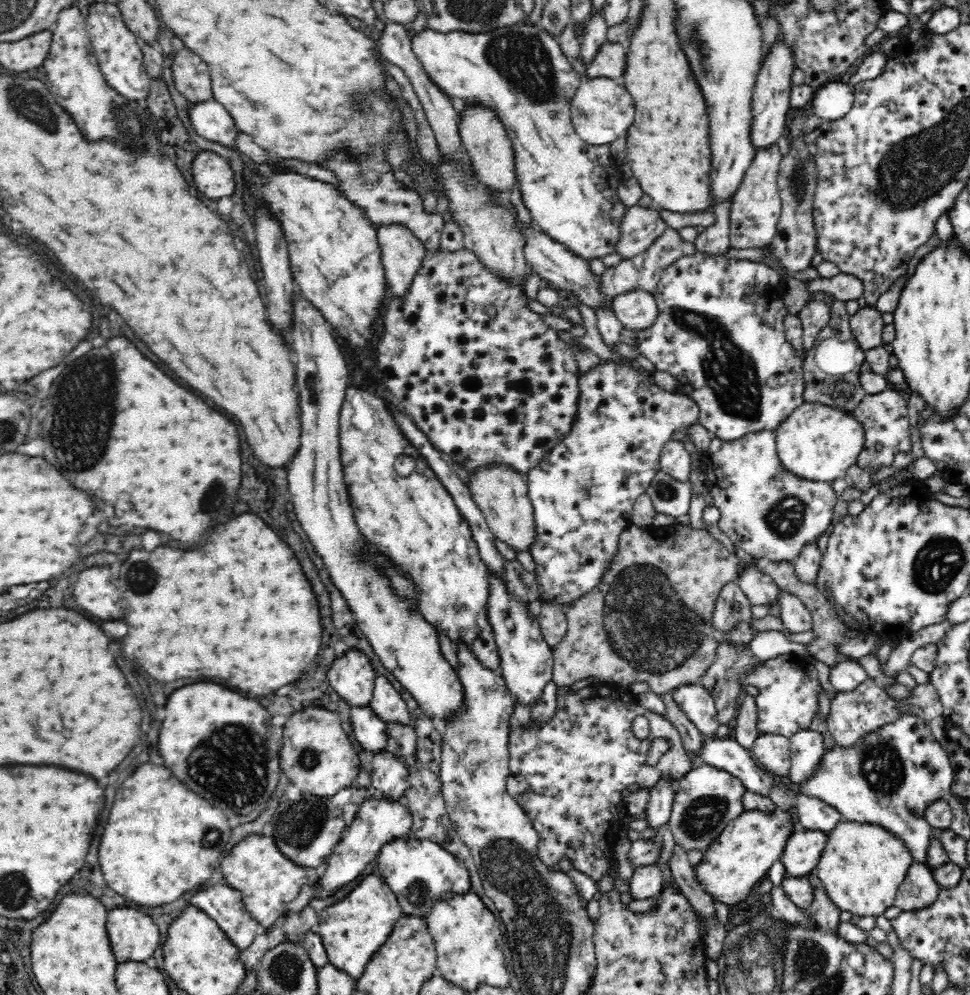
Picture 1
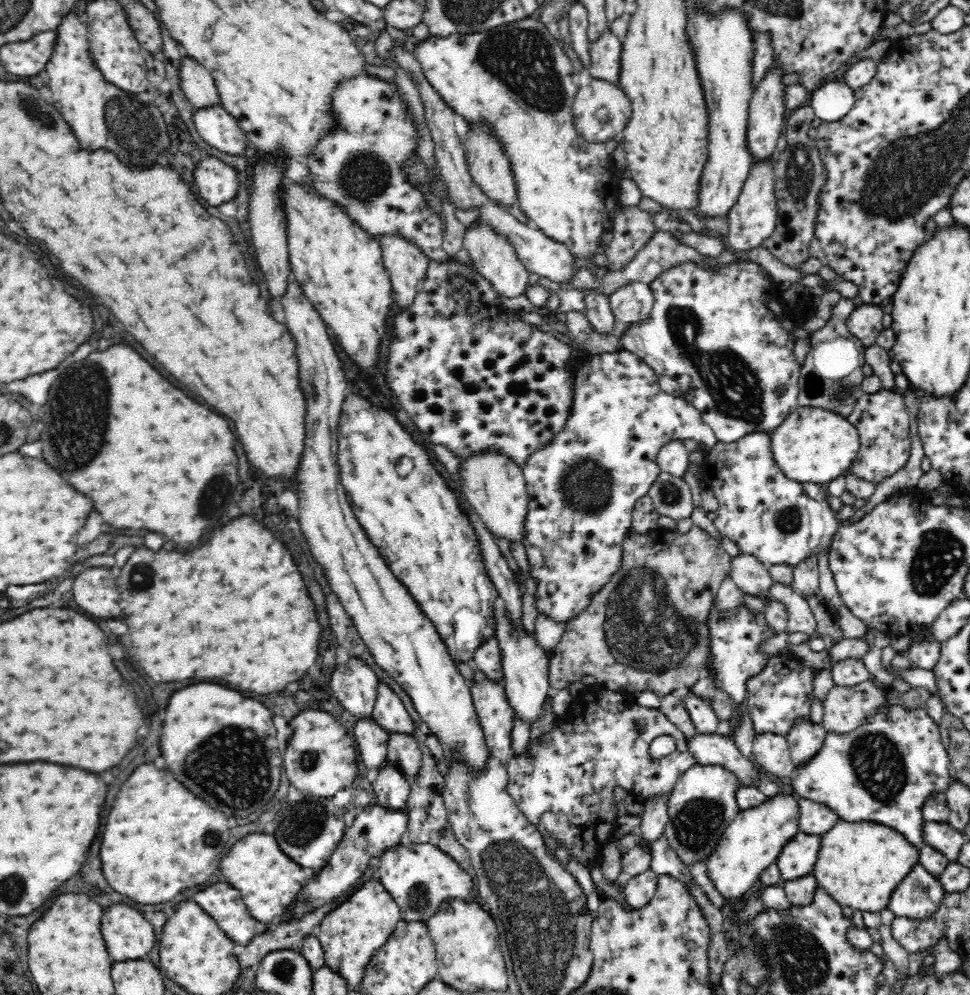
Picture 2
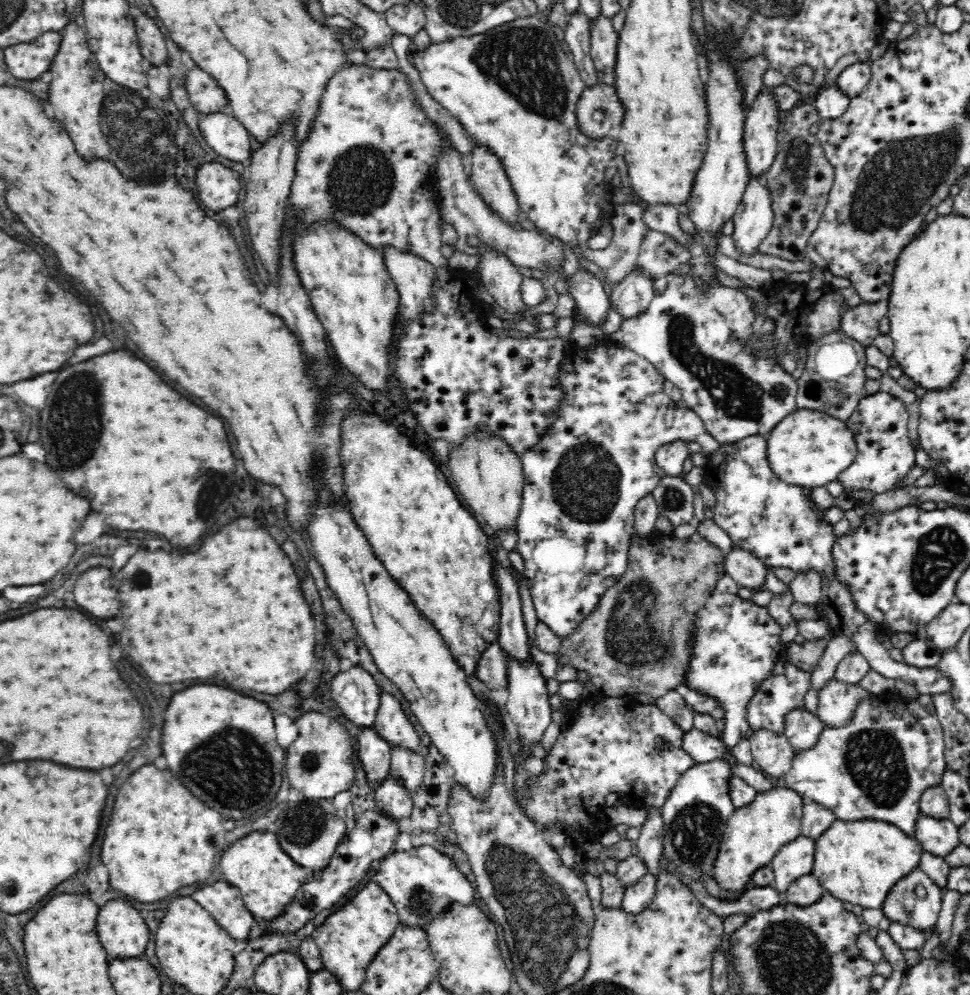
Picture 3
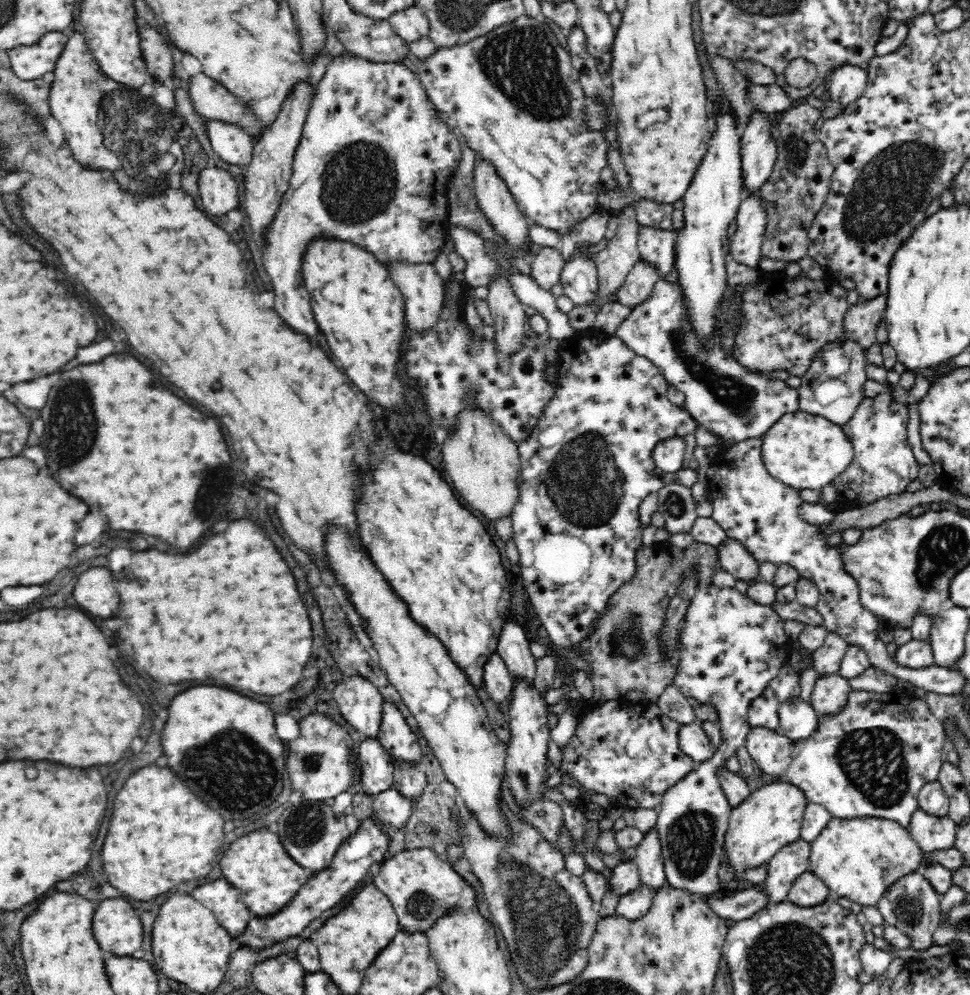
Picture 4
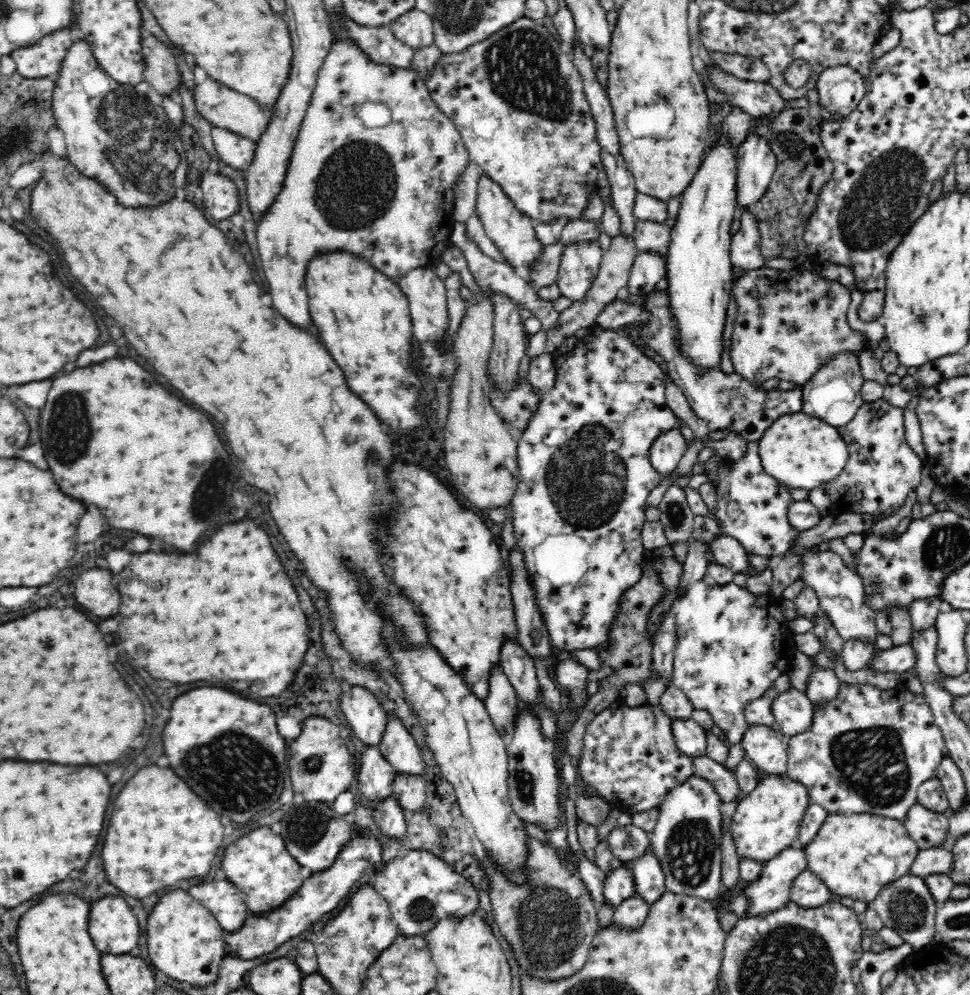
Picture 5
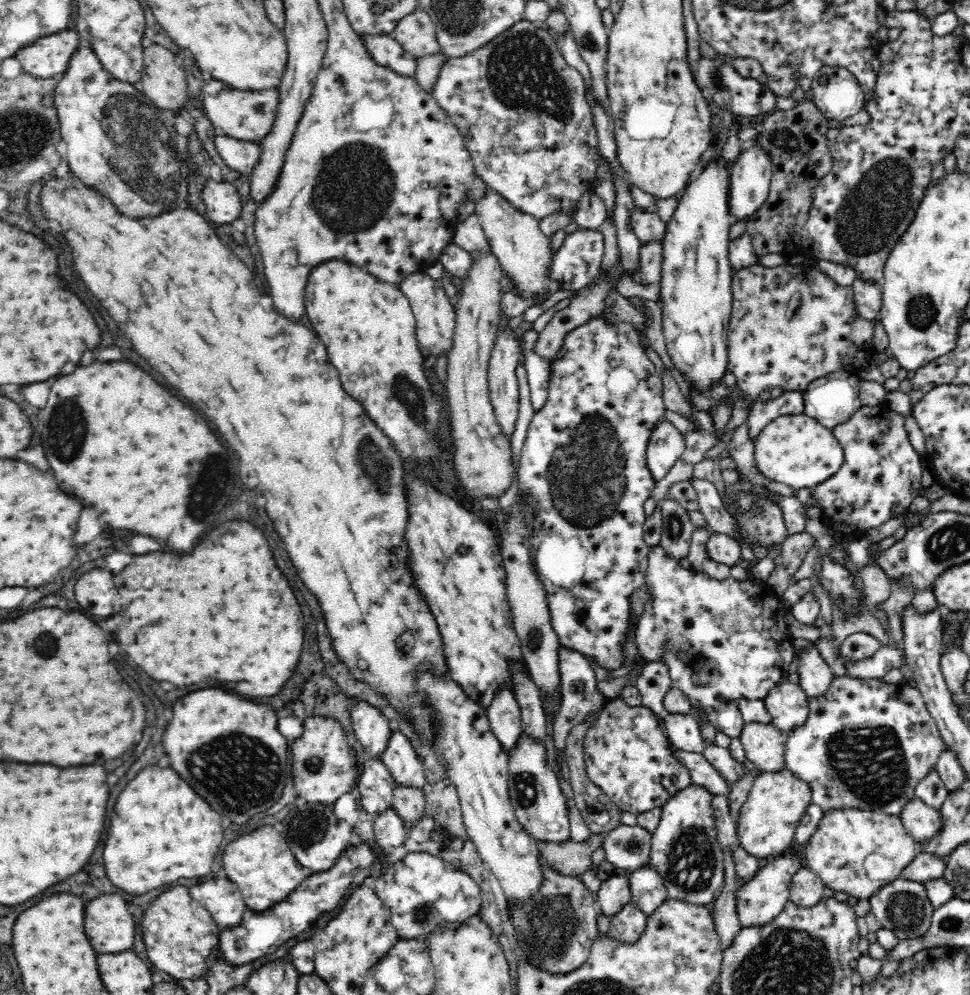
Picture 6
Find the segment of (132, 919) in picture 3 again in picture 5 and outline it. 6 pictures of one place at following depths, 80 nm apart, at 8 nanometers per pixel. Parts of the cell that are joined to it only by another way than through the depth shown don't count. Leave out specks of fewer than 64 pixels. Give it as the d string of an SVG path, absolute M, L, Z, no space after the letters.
M108 896L92 904L90 938L104 954L128 954L140 936L140 924L120 896Z

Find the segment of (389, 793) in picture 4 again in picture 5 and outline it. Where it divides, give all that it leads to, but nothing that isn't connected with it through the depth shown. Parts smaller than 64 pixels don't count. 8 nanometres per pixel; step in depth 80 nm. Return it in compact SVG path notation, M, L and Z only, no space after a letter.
M393 796L382 801L373 810L373 821L387 839L402 842L407 831L407 817L404 809Z

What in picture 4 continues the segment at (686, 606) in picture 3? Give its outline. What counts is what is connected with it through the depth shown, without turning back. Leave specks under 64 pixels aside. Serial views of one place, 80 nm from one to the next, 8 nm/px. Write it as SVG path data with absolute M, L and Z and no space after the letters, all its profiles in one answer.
M666 541L651 547L642 546L636 551L636 572L632 582L620 587L610 598L608 612L598 622L598 630L582 641L580 646L575 646L582 651L583 660L594 671L591 677L594 693L587 707L601 707L608 701L623 697L630 690L642 690L646 702L656 702L665 686L673 680L679 662L679 646L672 658L662 658L658 634L666 618L669 602L676 597L682 574L690 568L697 570L700 587L712 583L712 574L716 570L723 570L718 562L718 549L694 541L690 548L678 550Z

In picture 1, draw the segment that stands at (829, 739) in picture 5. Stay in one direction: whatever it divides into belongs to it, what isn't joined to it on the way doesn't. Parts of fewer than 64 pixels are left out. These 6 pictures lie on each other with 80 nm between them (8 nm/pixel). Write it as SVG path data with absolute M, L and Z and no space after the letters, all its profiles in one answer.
M907 711L901 712L895 722L862 734L852 746L842 746L833 740L831 747L825 748L814 774L799 784L799 790L806 796L834 807L840 812L843 820L876 824L889 830L904 841L912 853L914 862L926 863L926 850L931 841L931 824L925 819L924 810L930 802L951 794L953 778L951 758L931 734L930 723L927 724L922 715L914 715L914 712Z

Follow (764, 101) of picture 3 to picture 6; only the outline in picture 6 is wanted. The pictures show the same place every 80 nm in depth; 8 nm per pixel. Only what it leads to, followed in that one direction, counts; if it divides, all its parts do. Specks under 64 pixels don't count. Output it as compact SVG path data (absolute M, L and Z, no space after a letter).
M754 146L740 153L730 170L728 211L738 221L746 221L767 201L773 167L768 153Z

